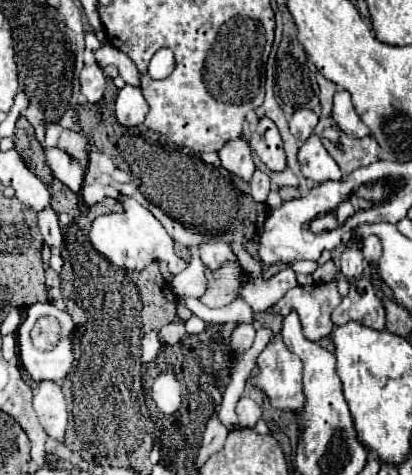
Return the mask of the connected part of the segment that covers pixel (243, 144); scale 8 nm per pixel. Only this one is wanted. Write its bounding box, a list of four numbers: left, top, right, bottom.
[219,138,255,182]

